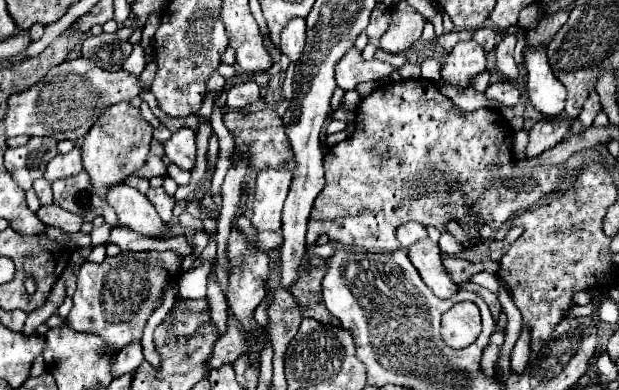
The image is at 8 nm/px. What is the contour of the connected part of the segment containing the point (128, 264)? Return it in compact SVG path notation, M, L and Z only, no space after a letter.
M150 250L150 252L120 252L118 256L106 256L102 264L84 262L78 274L78 288L74 292L74 306L66 318L66 324L76 332L86 332L100 336L110 352L120 352L130 340L140 340L142 330L150 318L150 314L164 302L164 294L168 288L172 288L180 278L182 268L182 256L178 252L166 250Z

